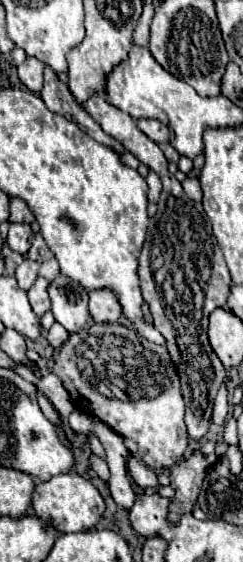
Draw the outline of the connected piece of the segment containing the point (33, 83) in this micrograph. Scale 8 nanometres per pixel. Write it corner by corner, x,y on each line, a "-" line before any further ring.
27,57
19,65
19,79
21,79
21,83
29,91
33,91
35,95
39,95
41,87
43,87
43,69
45,69
45,65
41,61
37,61
35,57

